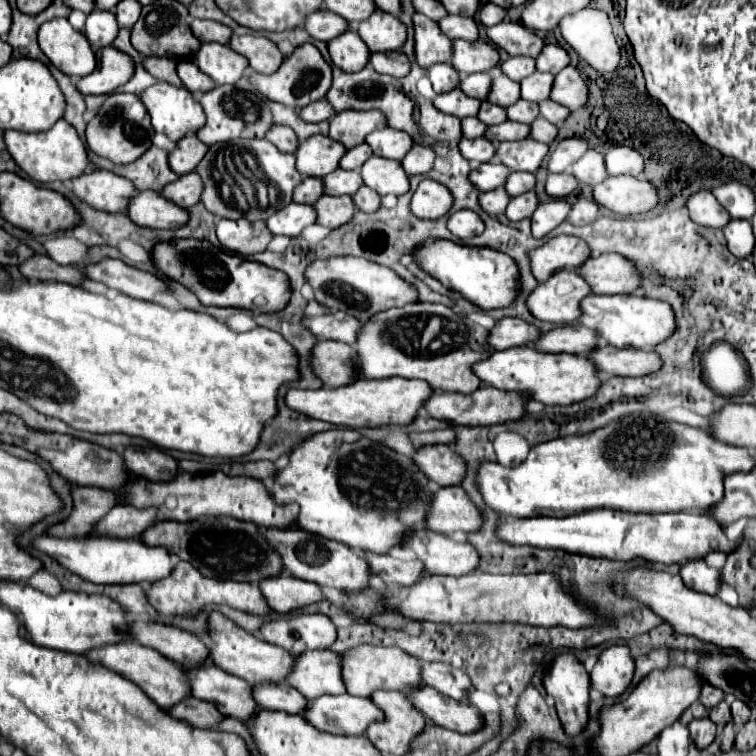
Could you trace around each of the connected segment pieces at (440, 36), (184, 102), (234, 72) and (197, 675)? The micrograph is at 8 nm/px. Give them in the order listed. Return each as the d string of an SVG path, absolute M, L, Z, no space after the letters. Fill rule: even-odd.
M423 14L413 16L415 22L415 54L421 68L429 68L437 62L449 62L453 54L453 40L447 38L439 24Z
M157 82L143 92L141 100L143 100L145 108L149 110L155 132L163 132L171 142L177 142L177 140L185 138L187 134L197 134L205 126L203 108L187 88L175 88L167 82Z
M217 42L203 44L195 56L195 62L207 76L215 80L215 84L235 84L249 68L245 56Z
M205 664L189 672L191 694L199 700L213 702L225 716L239 718L243 722L261 708L253 698L253 686L233 674L223 672L215 664Z

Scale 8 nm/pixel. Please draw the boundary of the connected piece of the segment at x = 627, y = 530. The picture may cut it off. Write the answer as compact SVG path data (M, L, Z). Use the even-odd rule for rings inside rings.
M589 510L565 518L533 518L533 520L507 520L497 530L501 540L511 544L527 544L535 548L565 550L569 554L585 554L609 560L647 558L663 564L685 564L687 560L705 558L709 552L733 552L737 542L729 542L721 524L705 514L669 512L669 514L631 514L617 510Z

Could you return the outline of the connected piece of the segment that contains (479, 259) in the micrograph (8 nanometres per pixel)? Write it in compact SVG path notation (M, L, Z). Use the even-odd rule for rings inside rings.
M431 240L419 246L413 254L419 258L419 266L441 280L447 290L461 294L481 310L507 308L519 294L519 268L515 260L503 252L491 248L471 248L449 240Z

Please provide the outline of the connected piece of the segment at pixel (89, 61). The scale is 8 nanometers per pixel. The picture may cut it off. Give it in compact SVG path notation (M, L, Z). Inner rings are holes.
M67 18L45 22L39 28L39 46L51 64L73 80L91 74L97 66L95 52L91 50L87 38L73 30Z

